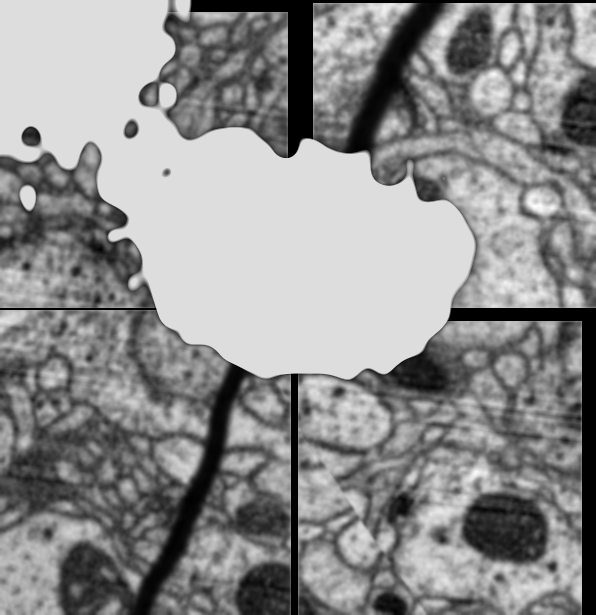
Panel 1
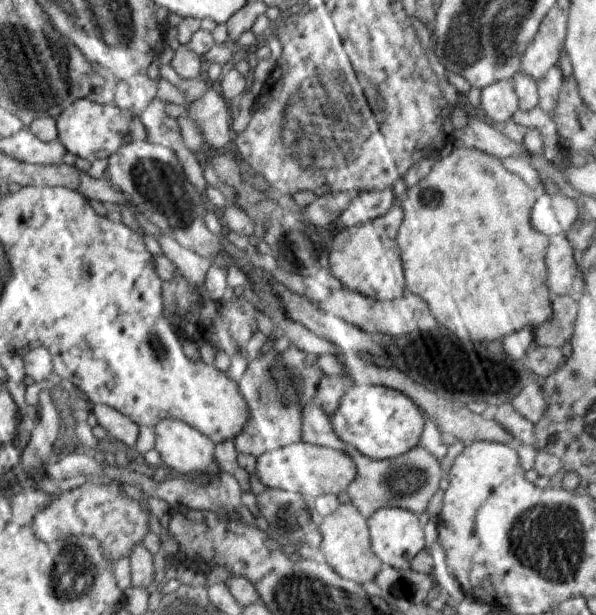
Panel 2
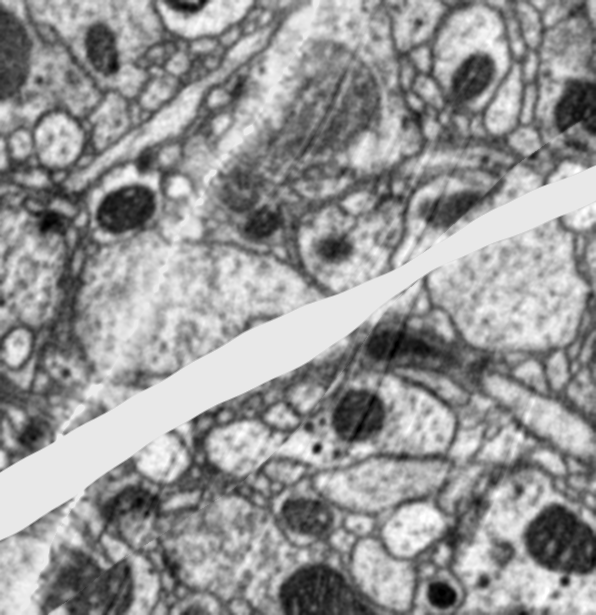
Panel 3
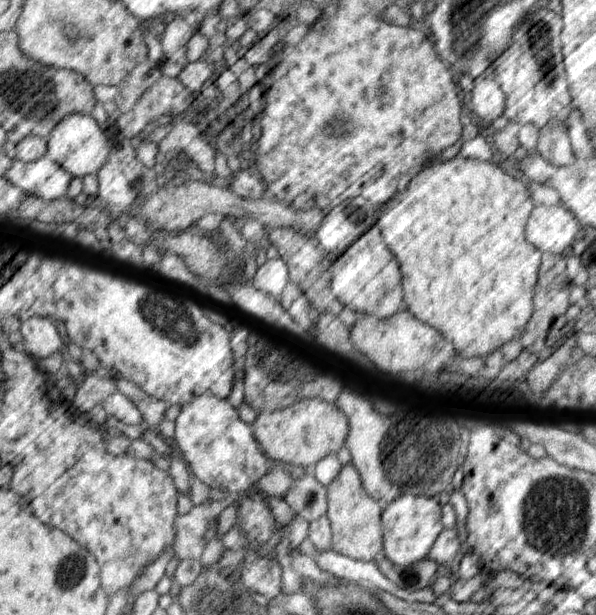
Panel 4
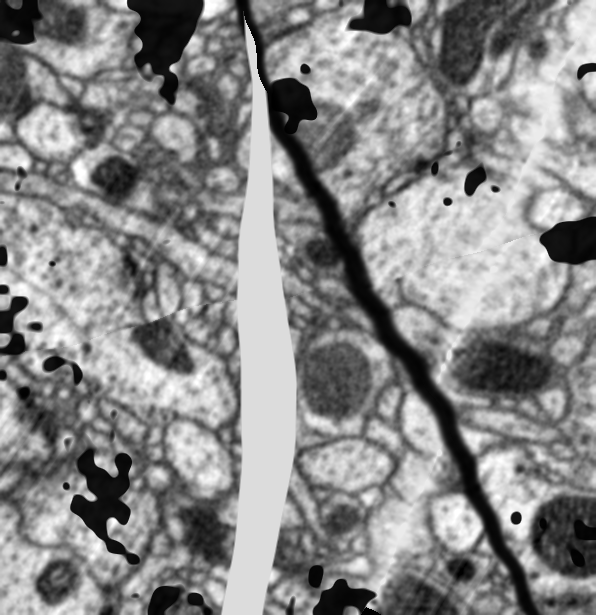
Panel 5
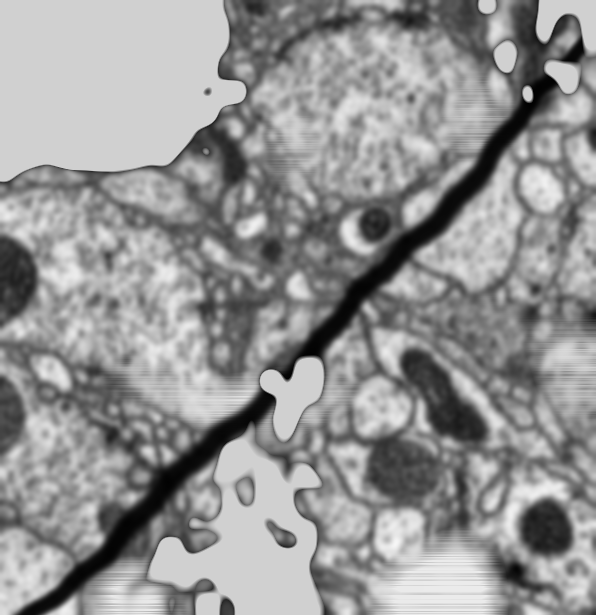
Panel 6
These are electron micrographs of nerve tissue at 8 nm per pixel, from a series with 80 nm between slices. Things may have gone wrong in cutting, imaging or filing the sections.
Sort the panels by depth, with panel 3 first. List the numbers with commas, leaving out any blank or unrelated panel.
3, 1, 2, 5, 4, 6

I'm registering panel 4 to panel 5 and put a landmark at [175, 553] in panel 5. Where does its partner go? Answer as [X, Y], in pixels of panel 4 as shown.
[184, 536]

